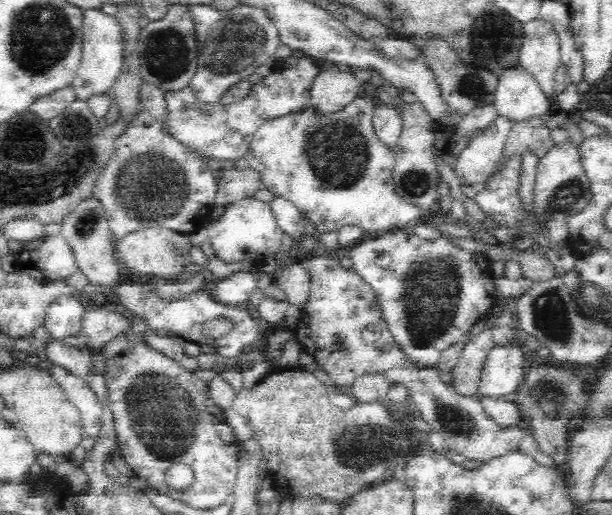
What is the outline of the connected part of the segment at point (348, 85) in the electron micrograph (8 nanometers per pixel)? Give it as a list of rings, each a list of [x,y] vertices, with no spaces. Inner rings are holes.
[[[334,66],[315,77],[310,99],[319,111],[339,111],[359,97],[363,82],[348,68]]]

